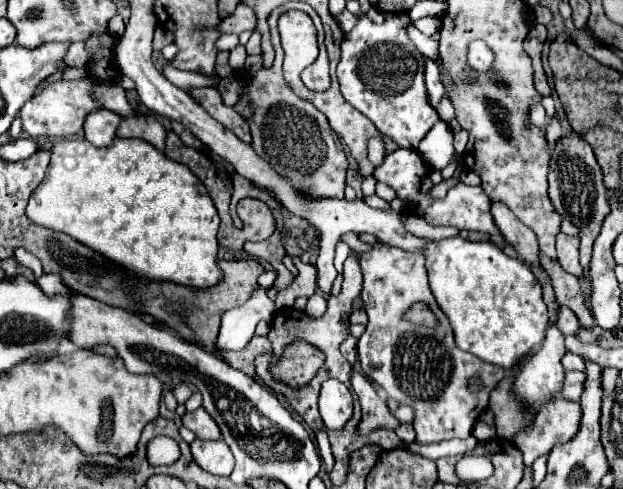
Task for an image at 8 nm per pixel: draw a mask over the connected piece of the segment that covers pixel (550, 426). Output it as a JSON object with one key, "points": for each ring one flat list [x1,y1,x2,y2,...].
{"points":[[562,397,550,399,536,415,530,433,520,433,514,445,524,453,524,465,530,467,540,455,548,455,556,443,566,443,578,431,582,409]]}

